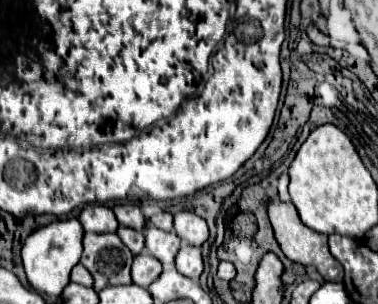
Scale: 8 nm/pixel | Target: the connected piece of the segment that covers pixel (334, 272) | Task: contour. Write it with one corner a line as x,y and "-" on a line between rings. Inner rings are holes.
269,203
269,221
273,225
275,239
287,259
301,263
301,265
315,265
325,281
335,281
335,283
343,281
343,267
329,253
327,235
321,235
321,233
305,227
305,223
301,223
301,217
297,215
297,209
293,207
293,203

